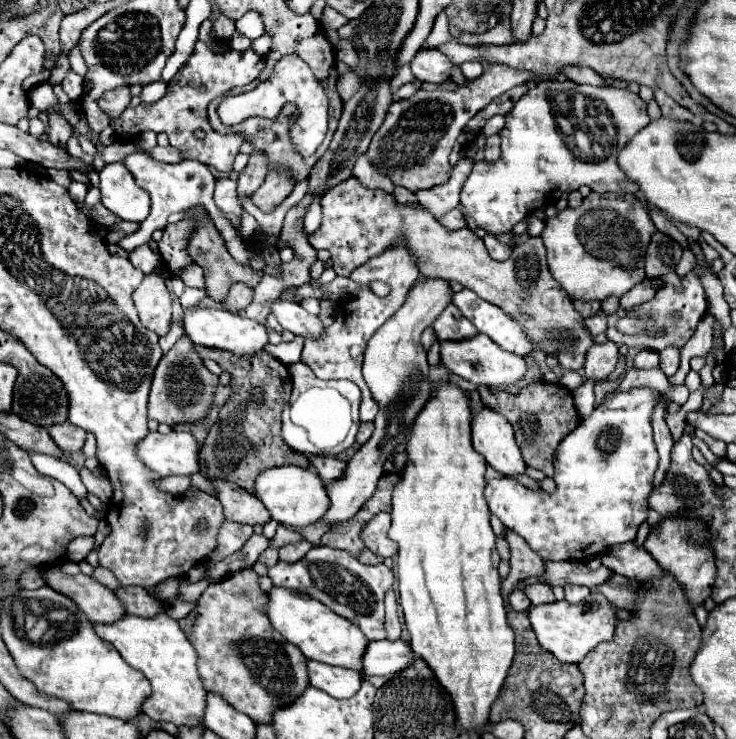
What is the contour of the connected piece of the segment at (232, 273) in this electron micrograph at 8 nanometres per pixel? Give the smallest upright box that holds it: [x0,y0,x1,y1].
[184,207,262,301]

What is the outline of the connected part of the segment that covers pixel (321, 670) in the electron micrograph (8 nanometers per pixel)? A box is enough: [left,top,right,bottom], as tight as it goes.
[308,661,362,699]

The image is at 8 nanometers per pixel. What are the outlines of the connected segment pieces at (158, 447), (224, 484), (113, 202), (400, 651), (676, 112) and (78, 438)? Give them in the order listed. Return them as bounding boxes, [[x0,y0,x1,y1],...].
[[136,429,198,477],[208,479,270,525],[100,163,150,223],[362,639,414,675],[654,89,694,121],[48,423,86,453]]

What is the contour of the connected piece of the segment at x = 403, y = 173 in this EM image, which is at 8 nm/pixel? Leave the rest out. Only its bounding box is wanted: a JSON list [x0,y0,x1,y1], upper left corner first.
[368,63,534,191]

